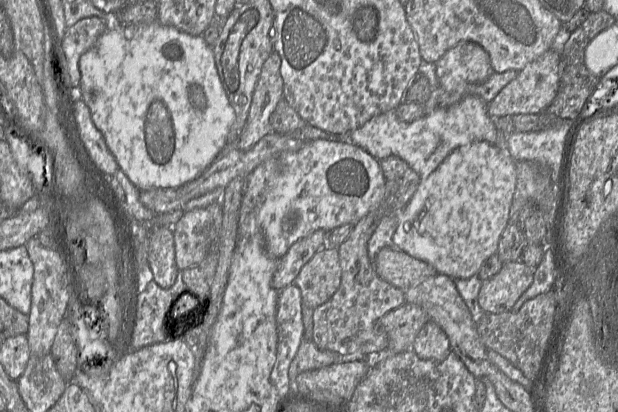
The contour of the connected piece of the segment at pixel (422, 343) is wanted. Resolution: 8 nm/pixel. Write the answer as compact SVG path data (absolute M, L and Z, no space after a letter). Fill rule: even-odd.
M429 320L418 332L412 349L422 359L441 361L451 352L449 338L433 320Z

